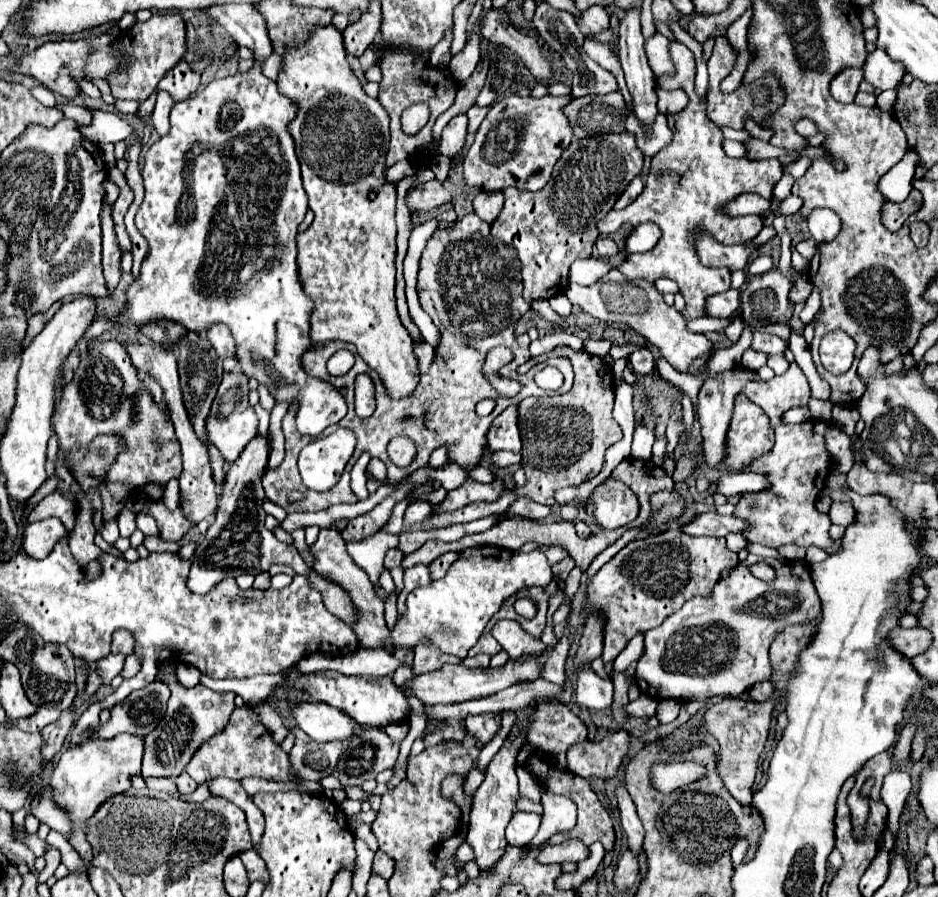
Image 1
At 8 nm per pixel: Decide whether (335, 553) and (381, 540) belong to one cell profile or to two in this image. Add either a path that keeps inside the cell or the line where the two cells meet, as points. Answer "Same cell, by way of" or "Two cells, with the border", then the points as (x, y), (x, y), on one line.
Two cells, with the border (345, 541), (348, 554), (359, 567), (364, 569), (364, 572), (368, 573), (369, 579), (374, 585), (375, 593), (380, 598)

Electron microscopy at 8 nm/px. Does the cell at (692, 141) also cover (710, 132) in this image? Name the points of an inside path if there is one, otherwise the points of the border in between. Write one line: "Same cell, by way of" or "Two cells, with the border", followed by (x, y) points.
Same cell, by way of (700, 142)

